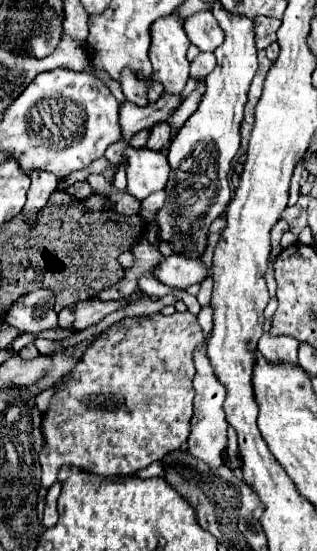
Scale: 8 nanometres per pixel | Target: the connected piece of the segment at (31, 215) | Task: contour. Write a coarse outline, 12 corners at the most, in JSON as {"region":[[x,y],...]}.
{"region":[[36,170],[24,206],[24,220],[30,228],[38,212],[48,204],[58,178]]}

